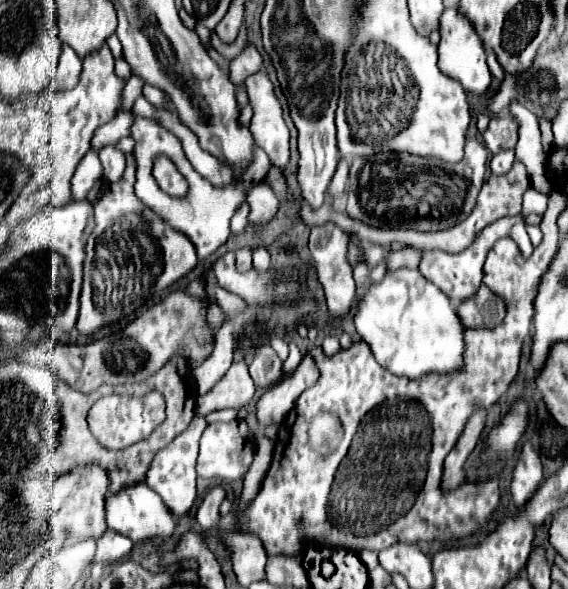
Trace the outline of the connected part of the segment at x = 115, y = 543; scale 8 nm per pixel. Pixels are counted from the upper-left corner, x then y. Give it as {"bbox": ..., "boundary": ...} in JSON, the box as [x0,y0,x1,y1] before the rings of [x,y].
{"bbox":[96,529,132,563],"boundary":[[[108,529],[100,539],[98,539],[98,549],[96,549],[96,559],[110,563],[112,559],[120,559],[122,555],[130,553],[132,543],[124,535],[118,535],[116,531]]]}

